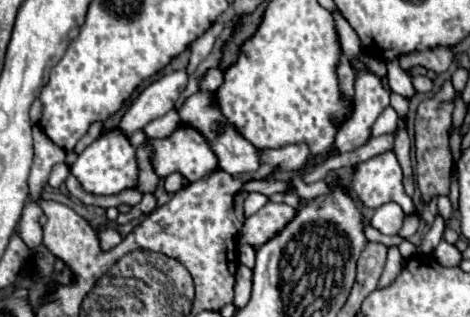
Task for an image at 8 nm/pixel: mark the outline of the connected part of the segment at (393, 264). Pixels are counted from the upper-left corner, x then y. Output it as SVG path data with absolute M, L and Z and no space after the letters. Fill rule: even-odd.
M390 247L390 251L388 251L388 261L386 261L386 267L384 267L384 273L382 273L380 281L378 281L378 289L388 287L388 285L398 277L398 273L400 273L402 267L404 267L404 263L406 263L406 259L398 253L398 247Z

